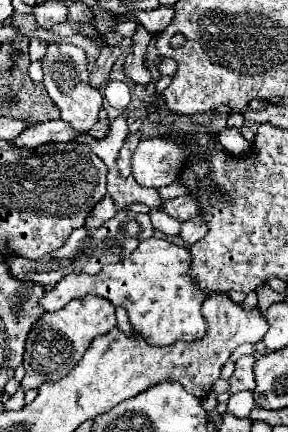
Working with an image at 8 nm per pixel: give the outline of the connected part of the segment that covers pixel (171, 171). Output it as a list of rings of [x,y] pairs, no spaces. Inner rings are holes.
[[[150,137],[144,139],[134,155],[132,155],[132,177],[142,185],[142,187],[152,187],[160,189],[166,185],[172,185],[178,181],[178,171],[188,159],[188,147],[182,147],[182,143],[174,143],[174,139],[164,139],[164,137]]]

